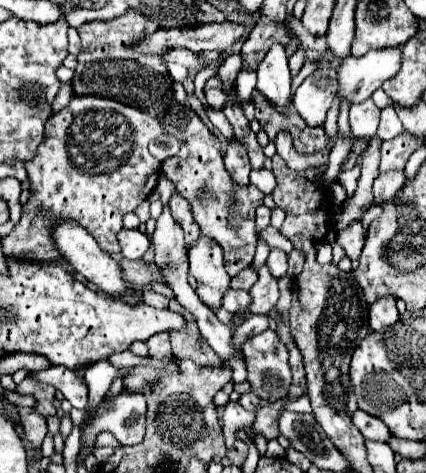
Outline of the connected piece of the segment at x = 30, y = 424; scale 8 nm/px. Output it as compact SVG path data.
M19 407L17 411L19 411L19 417L21 417L21 425L25 429L25 439L31 441L35 449L39 449L43 437L47 435L47 421L45 421L45 417L39 415L31 407Z

